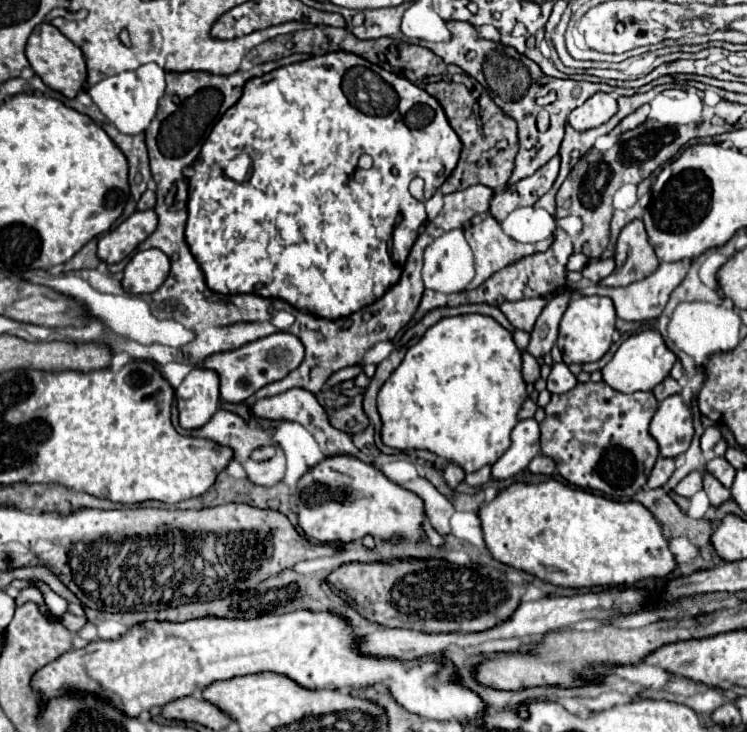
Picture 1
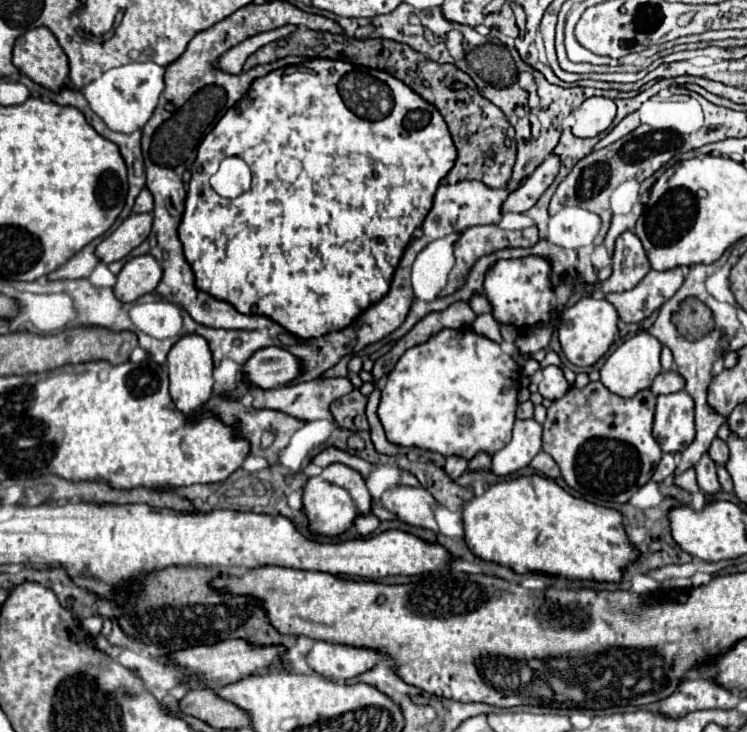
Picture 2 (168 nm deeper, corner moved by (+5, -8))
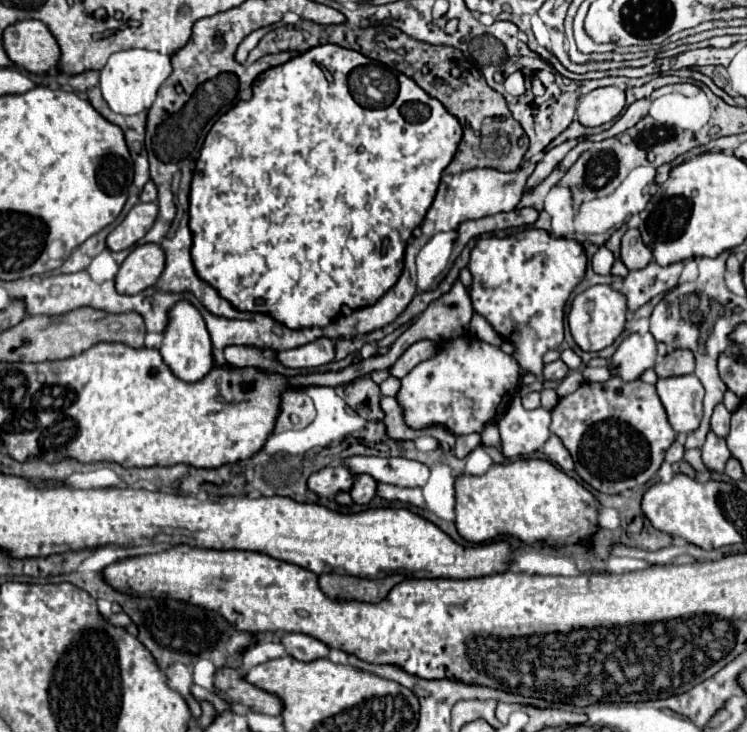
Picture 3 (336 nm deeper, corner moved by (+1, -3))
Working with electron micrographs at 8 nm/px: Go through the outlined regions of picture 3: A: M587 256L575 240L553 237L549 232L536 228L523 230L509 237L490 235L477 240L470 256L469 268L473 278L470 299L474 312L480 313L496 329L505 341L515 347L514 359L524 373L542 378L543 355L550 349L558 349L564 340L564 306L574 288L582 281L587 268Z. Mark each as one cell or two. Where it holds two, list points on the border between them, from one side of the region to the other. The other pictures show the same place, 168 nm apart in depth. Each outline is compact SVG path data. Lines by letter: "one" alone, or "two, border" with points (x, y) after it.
A: one

